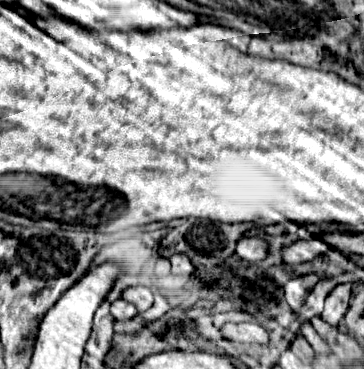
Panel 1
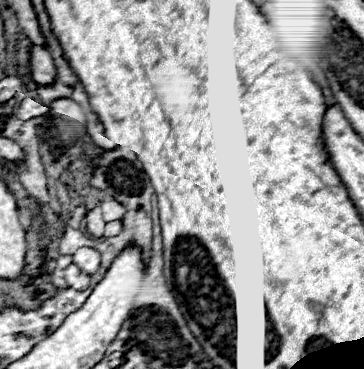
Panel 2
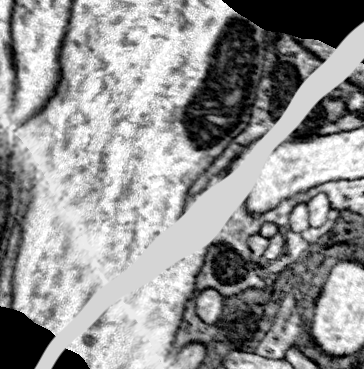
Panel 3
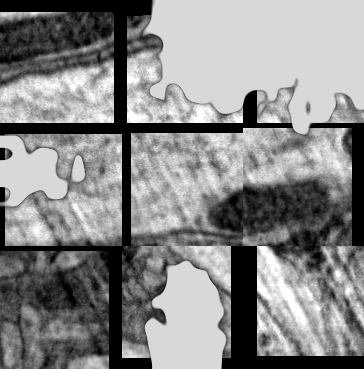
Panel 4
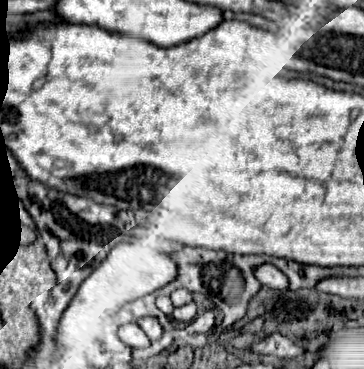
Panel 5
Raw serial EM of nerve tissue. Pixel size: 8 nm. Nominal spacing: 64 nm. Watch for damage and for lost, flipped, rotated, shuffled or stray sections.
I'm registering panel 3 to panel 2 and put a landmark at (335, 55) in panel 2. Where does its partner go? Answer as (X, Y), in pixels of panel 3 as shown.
(0, 165)

